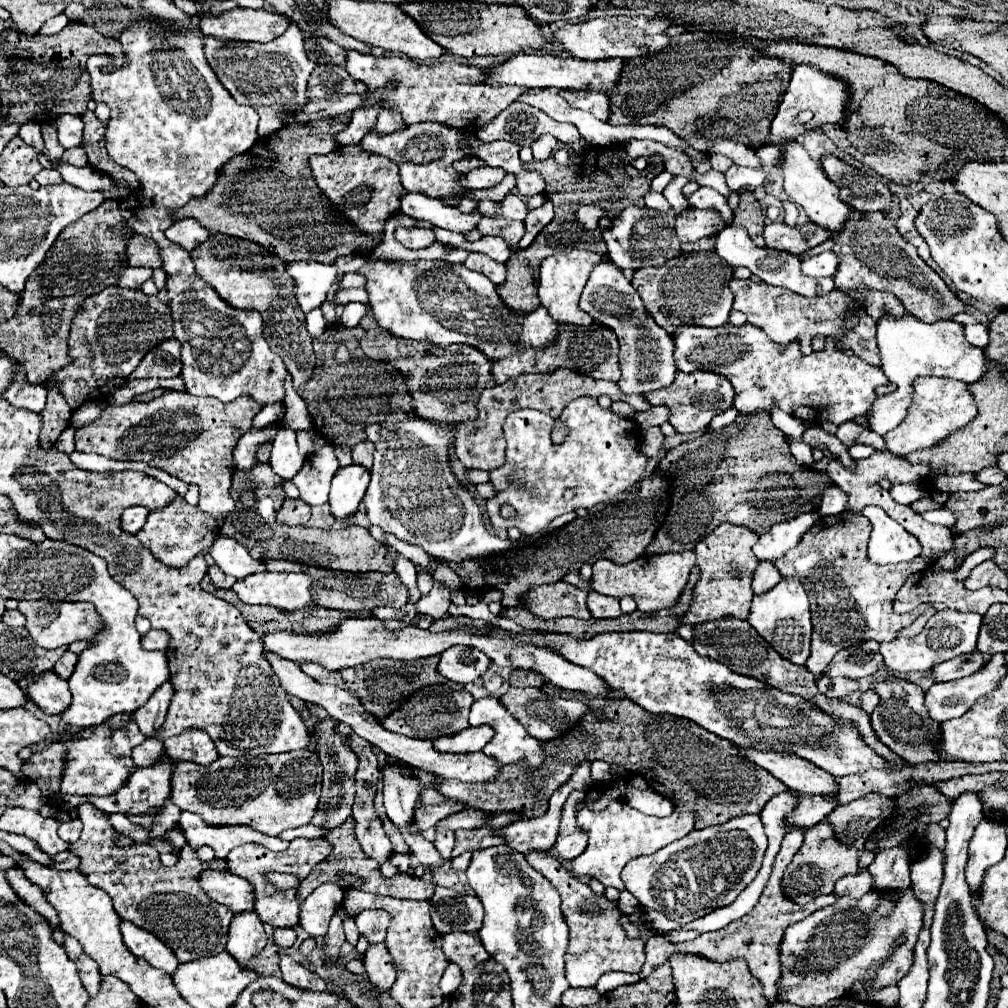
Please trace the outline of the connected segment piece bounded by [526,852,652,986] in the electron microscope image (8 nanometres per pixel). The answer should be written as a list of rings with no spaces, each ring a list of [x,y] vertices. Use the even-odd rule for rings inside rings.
[[[532,852],[530,856],[526,856],[526,860],[532,868],[536,868],[542,876],[546,876],[552,882],[552,886],[558,890],[558,894],[562,898],[562,912],[564,912],[566,924],[570,928],[570,944],[566,950],[566,980],[568,980],[568,984],[570,986],[596,984],[598,978],[610,970],[638,974],[644,964],[644,944],[652,936],[650,928],[644,928],[642,912],[632,914],[632,922],[640,924],[642,930],[640,930],[638,940],[630,940],[618,922],[620,910],[618,910],[616,902],[610,902],[606,896],[594,894],[588,884],[576,880],[550,854]]]

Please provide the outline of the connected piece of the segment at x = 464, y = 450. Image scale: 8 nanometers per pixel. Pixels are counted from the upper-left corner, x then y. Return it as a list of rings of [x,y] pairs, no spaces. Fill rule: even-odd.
[[[558,368],[552,374],[522,374],[518,378],[506,380],[504,384],[486,388],[478,400],[478,406],[476,406],[478,408],[476,420],[472,420],[472,422],[466,420],[466,422],[456,424],[456,442],[454,442],[456,456],[466,468],[494,470],[494,468],[502,466],[506,442],[504,442],[504,436],[500,434],[500,430],[502,430],[506,416],[518,408],[534,408],[534,410],[540,410],[548,416],[554,416],[556,423],[551,439],[553,443],[561,444],[568,434],[568,428],[559,419],[560,412],[566,408],[566,404],[570,404],[572,400],[580,398],[580,396],[600,396],[600,394],[608,394],[612,400],[624,400],[636,412],[646,412],[652,408],[644,396],[622,396],[622,392],[618,392],[616,382],[594,380],[590,376],[582,376],[582,374],[572,372],[568,368]]]

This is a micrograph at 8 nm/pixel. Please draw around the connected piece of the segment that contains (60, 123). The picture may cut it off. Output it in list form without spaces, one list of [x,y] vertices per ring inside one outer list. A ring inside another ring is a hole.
[[[63,114],[54,120],[57,126],[58,140],[64,148],[73,147],[82,140],[84,132],[84,122],[79,116]]]

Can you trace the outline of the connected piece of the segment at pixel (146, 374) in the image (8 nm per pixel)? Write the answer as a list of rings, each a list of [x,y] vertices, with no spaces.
[[[166,340],[158,348],[152,348],[138,368],[130,374],[130,380],[142,380],[142,378],[174,378],[182,372],[182,360],[180,360],[182,346],[178,340]]]

